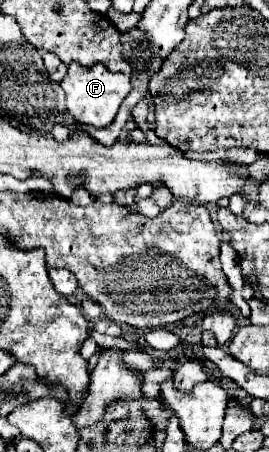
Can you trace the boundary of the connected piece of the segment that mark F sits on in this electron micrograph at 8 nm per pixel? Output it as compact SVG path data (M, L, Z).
M78 62L70 64L68 74L60 82L60 86L66 94L66 110L76 118L76 122L86 124L86 126L94 126L94 128L110 126L114 122L118 106L132 90L128 74L114 74L104 64L84 68Z

